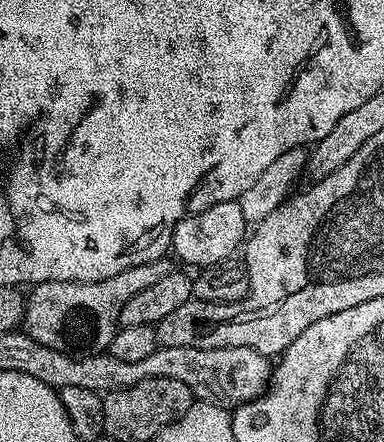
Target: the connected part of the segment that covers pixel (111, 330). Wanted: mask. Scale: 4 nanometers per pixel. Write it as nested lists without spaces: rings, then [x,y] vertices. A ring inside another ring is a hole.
[[[164,261],[134,265],[130,269],[122,269],[122,273],[114,273],[114,277],[106,277],[102,281],[46,281],[37,283],[27,292],[24,305],[24,322],[22,330],[38,345],[46,345],[46,349],[58,349],[58,353],[67,355],[98,355],[107,352],[110,341],[116,336],[122,305],[134,297],[134,293],[142,293],[154,281],[166,277],[170,270]]]

